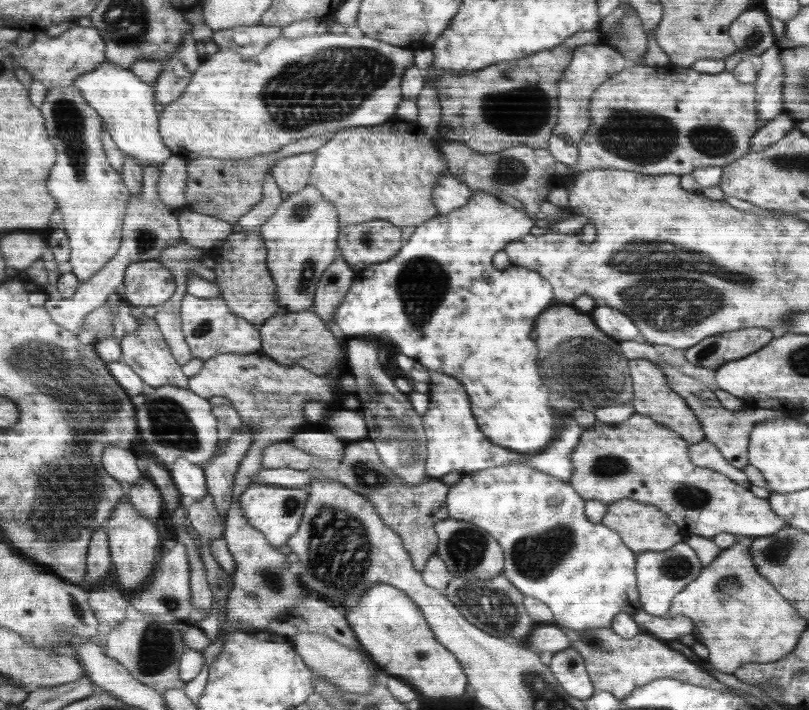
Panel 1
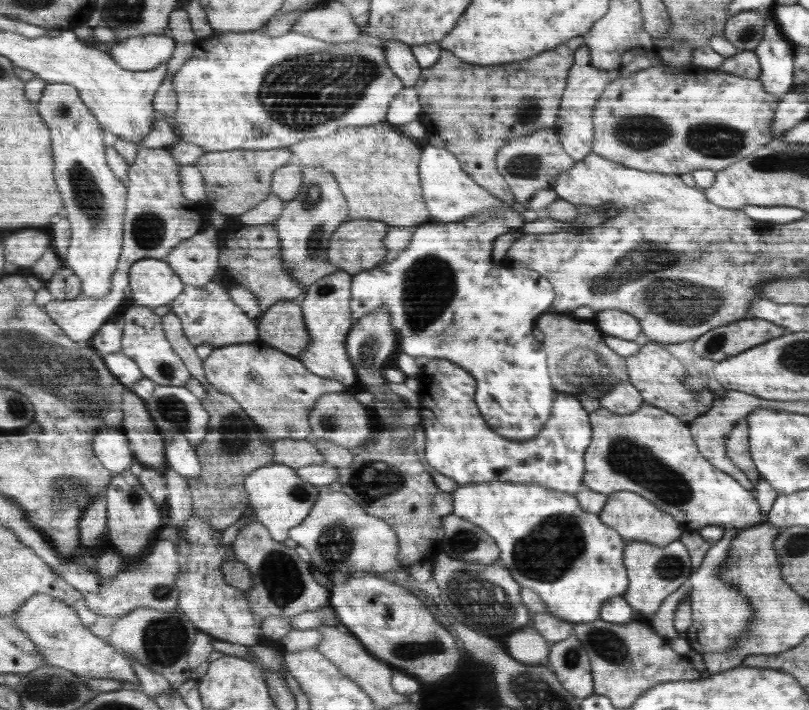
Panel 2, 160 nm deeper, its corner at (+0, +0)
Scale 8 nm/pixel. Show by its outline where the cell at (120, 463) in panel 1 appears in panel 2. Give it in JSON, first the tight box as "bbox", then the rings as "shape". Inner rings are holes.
{"bbox":[94,425,135,473],"shape":[[[112,425],[99,426],[94,451],[96,458],[113,473],[130,469],[135,461],[124,431]]]}

